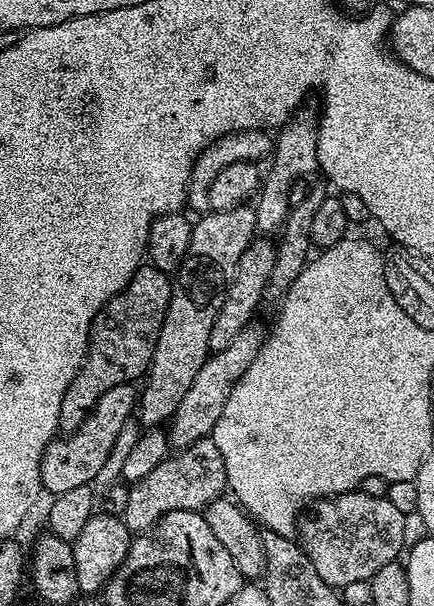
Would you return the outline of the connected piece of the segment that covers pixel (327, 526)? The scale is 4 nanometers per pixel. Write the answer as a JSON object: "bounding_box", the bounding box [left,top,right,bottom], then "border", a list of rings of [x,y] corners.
{"bounding_box":[300,491,378,590],"border":[[[362,491],[315,499],[314,513],[300,524],[300,543],[306,557],[316,566],[316,574],[336,590],[352,582],[371,580],[376,574],[376,570],[370,568],[370,502],[378,502],[378,494]]]}

